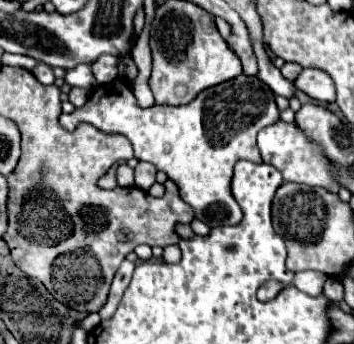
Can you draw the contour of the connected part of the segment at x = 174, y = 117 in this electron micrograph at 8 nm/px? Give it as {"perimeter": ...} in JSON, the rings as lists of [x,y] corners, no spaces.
{"perimeter":[[[237,76],[235,80],[227,80],[223,84],[217,84],[215,88],[205,88],[191,100],[191,104],[181,104],[179,108],[153,104],[149,108],[141,108],[137,104],[137,98],[133,96],[129,86],[125,82],[113,82],[107,90],[107,86],[99,86],[91,92],[91,98],[83,108],[77,108],[73,114],[61,114],[59,124],[71,132],[79,122],[89,122],[101,132],[119,132],[127,136],[133,144],[135,158],[147,160],[157,166],[157,170],[167,172],[167,176],[179,186],[181,198],[195,210],[195,218],[205,222],[207,226],[227,226],[227,224],[239,224],[241,222],[241,208],[231,196],[231,178],[233,178],[233,166],[239,160],[251,160],[261,162],[259,148],[257,148],[257,132],[273,122],[279,120],[279,108],[275,104],[275,96],[267,84],[263,84],[257,76]]]}

